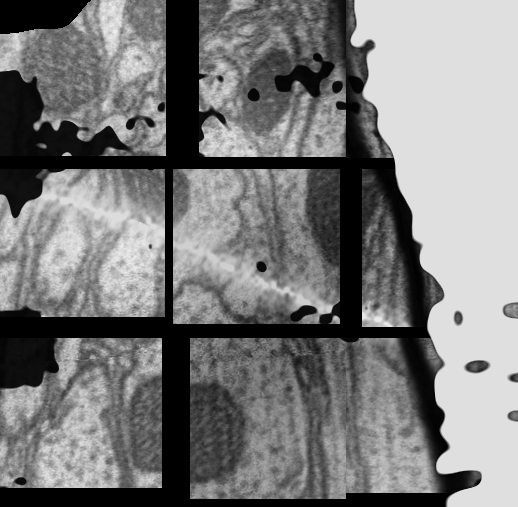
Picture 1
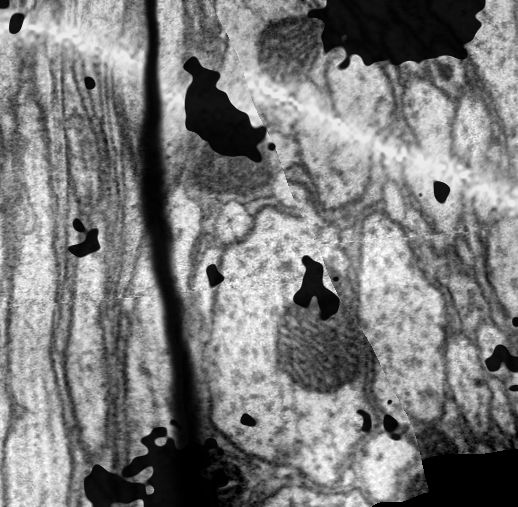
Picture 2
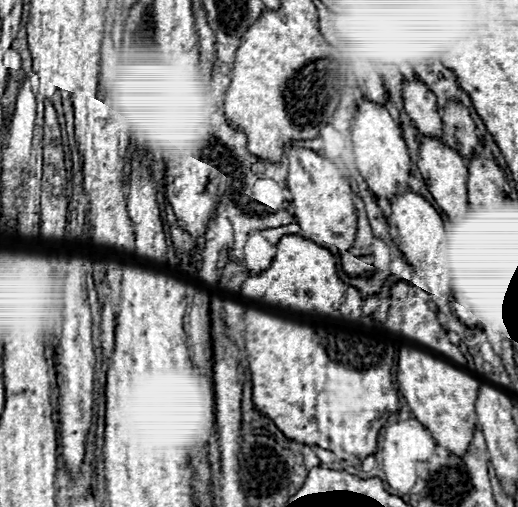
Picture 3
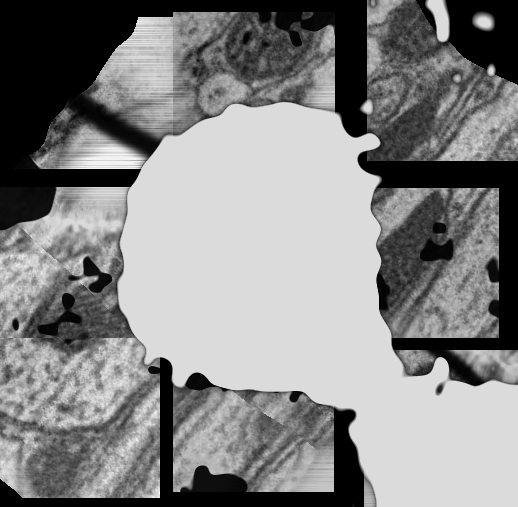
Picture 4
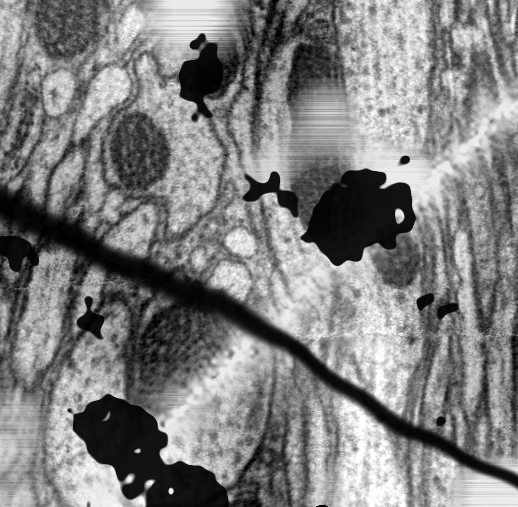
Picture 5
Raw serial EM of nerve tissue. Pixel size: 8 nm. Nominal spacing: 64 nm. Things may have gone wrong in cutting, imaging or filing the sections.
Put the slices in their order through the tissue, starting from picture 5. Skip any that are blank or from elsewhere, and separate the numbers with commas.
5, 1, 4, 3, 2

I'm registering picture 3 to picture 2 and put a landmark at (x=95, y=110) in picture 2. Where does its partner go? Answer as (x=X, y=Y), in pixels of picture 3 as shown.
(x=71, y=132)

